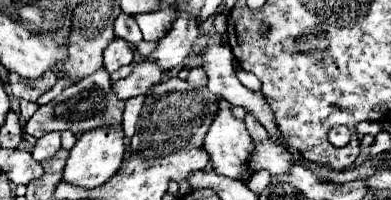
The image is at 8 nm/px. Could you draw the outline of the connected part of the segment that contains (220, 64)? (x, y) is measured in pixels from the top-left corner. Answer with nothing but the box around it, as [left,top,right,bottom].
[200,44,284,144]

